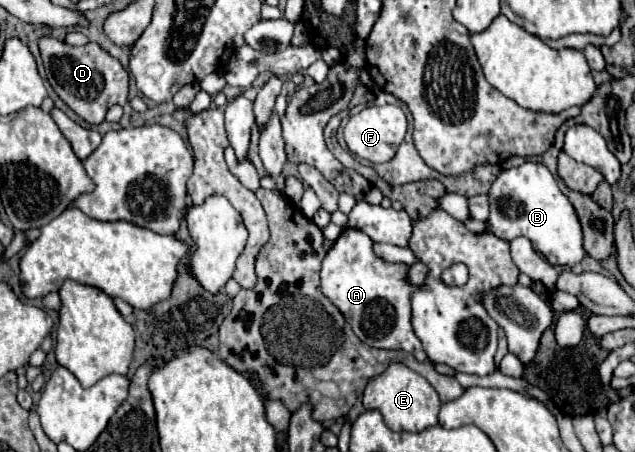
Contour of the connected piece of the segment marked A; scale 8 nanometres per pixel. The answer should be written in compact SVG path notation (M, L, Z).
M347 228L323 260L321 290L341 310L361 342L381 350L403 350L423 362L427 360L427 356L409 320L409 298L417 286L407 282L407 270L407 264L387 264L379 256L375 256L371 248L371 238L363 232Z

